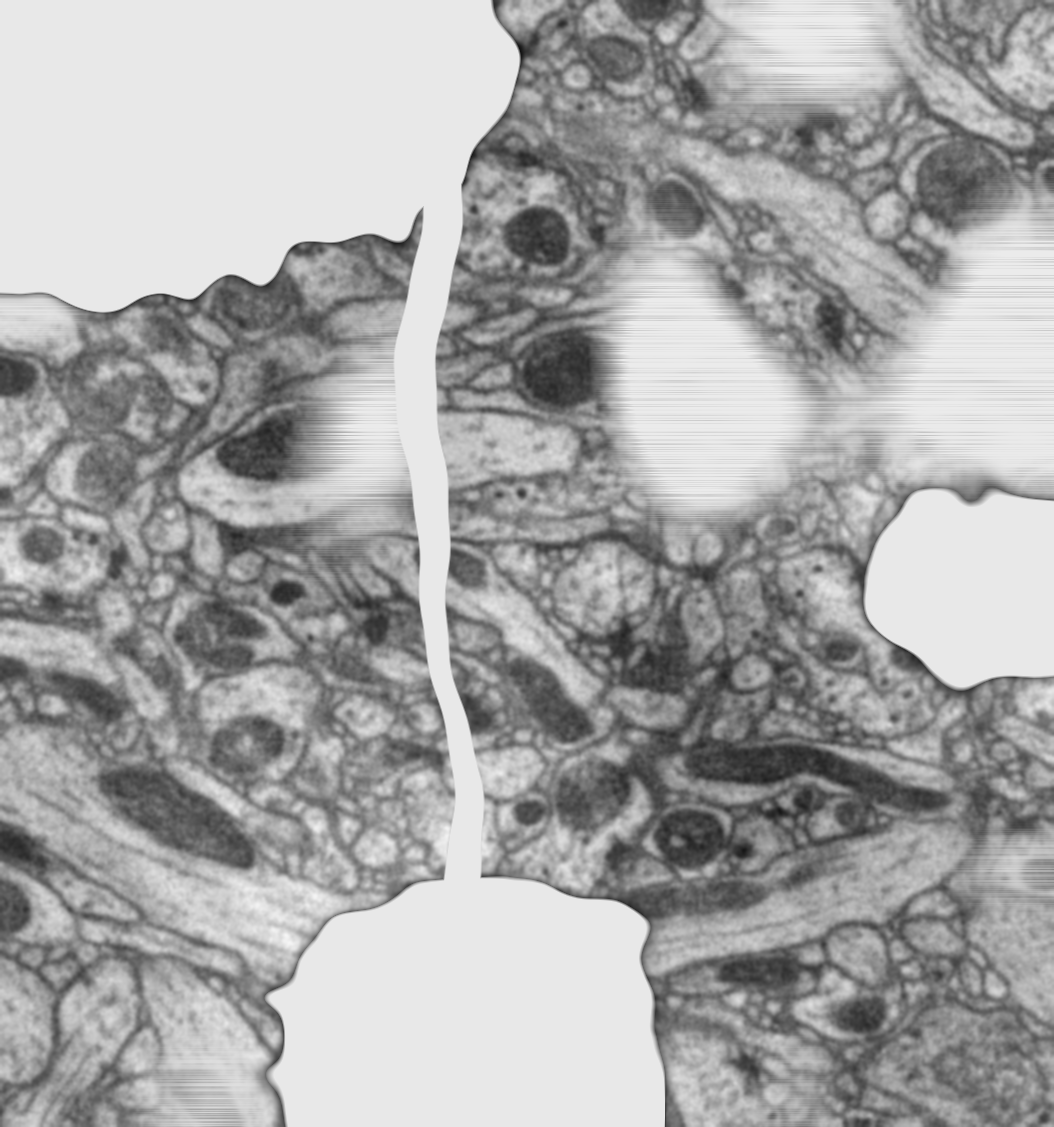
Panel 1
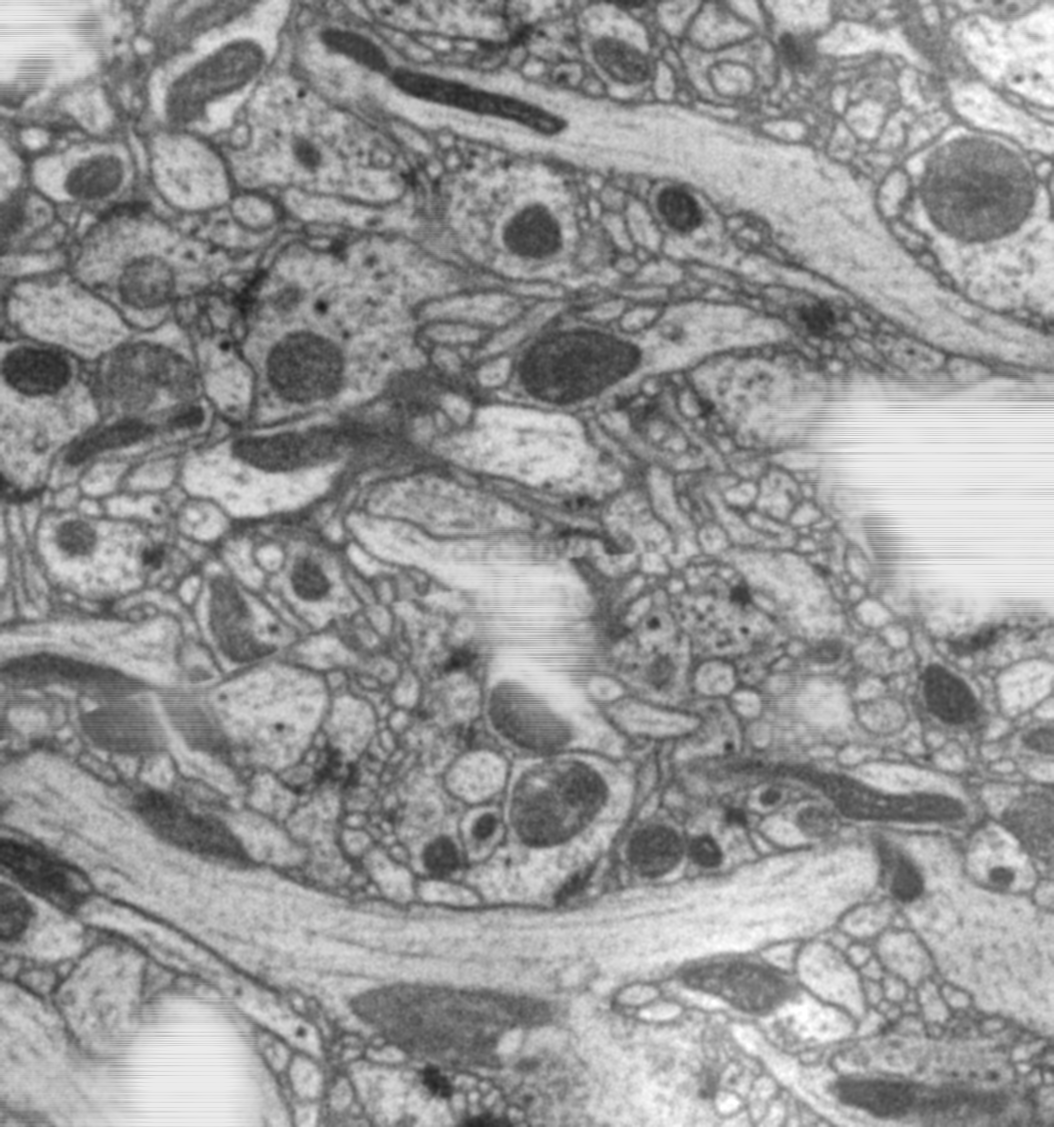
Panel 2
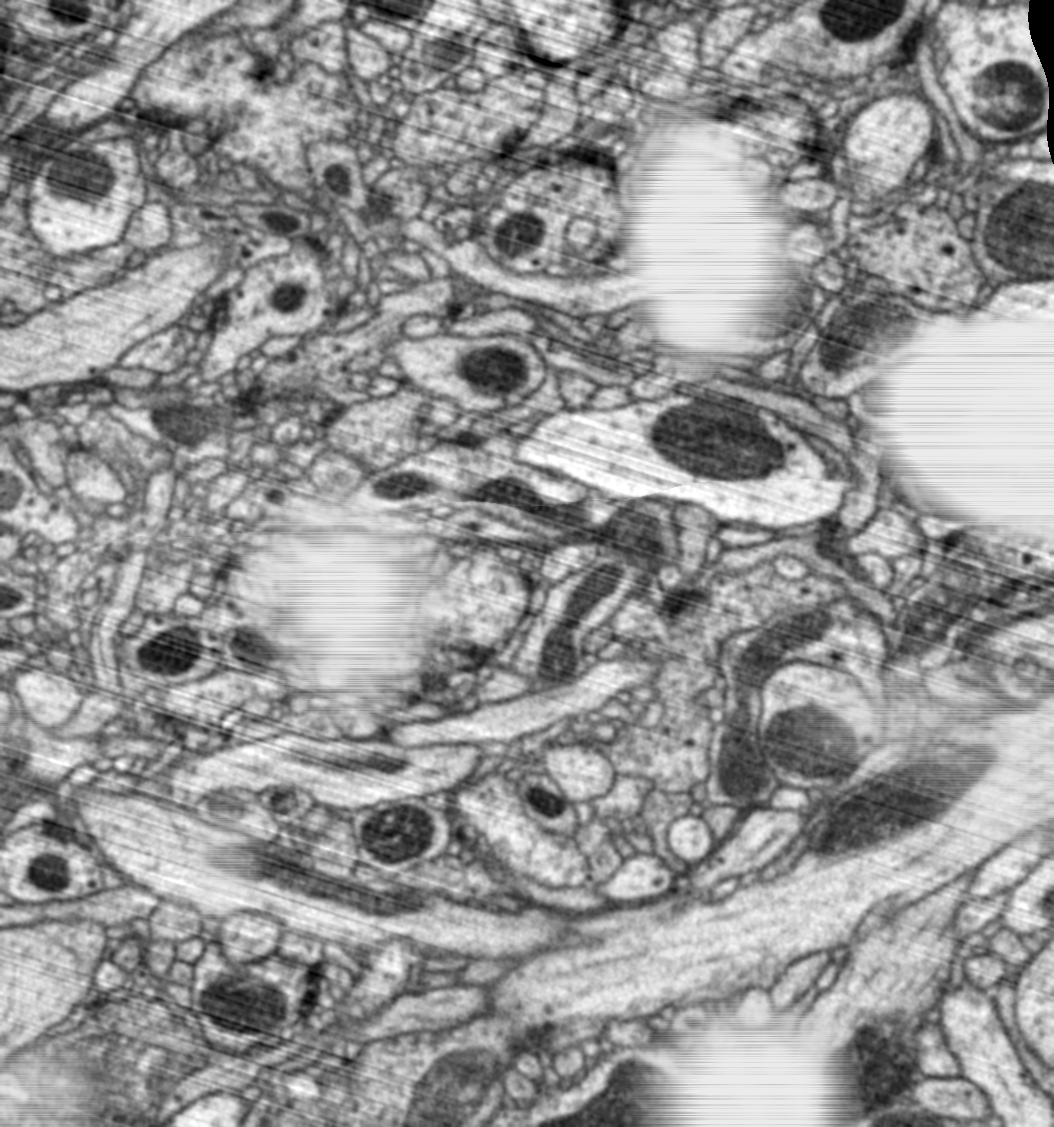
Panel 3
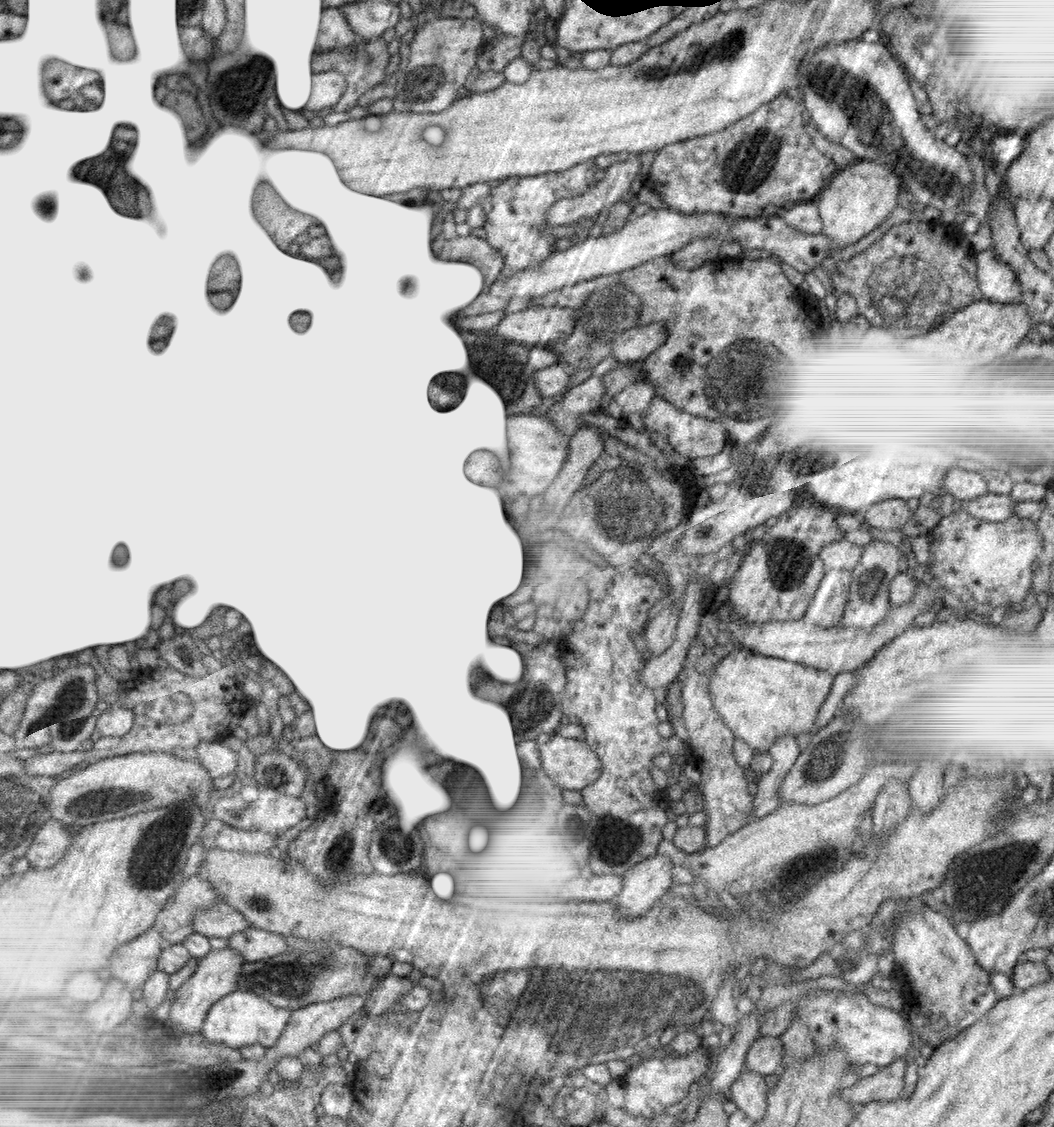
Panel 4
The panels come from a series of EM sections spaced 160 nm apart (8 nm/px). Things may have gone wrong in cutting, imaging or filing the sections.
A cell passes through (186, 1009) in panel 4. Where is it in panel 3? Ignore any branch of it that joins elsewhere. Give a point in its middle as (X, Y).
(249, 936)

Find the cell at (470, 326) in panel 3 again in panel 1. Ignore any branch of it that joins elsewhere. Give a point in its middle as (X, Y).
(486, 334)

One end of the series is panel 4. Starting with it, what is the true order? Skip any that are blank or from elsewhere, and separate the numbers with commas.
4, 2, 1, 3

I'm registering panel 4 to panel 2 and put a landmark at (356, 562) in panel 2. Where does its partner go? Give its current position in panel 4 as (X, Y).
(732, 561)

